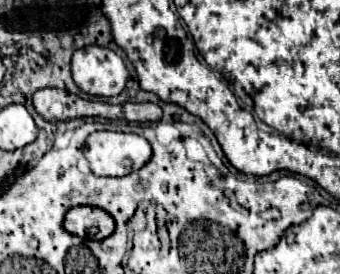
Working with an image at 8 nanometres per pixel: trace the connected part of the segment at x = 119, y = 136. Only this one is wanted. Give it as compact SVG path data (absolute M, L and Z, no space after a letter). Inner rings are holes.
M104 130L86 138L84 156L96 176L126 176L150 162L152 146L138 134Z

